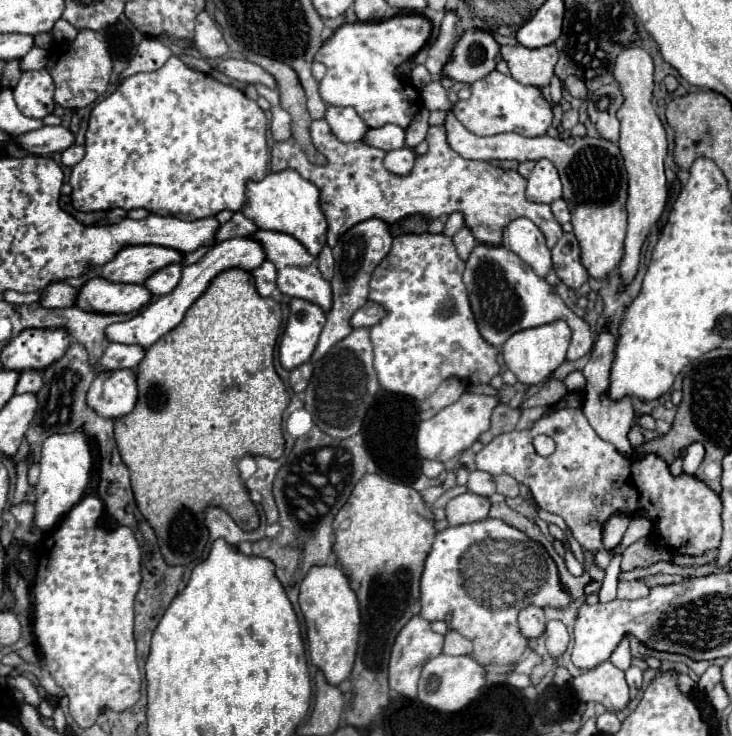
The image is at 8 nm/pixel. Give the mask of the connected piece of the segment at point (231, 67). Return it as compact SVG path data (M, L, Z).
M222 59L216 69L236 81L244 83L264 83L268 87L276 87L276 81L270 73L266 73L260 65L248 61L248 59Z

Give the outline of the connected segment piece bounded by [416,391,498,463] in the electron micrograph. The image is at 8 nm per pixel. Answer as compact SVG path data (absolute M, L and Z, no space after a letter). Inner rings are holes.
M472 391L462 393L462 397L444 407L438 415L434 415L428 421L422 421L418 425L418 435L416 435L416 449L418 455L424 459L436 459L436 461L448 461L452 457L456 457L458 453L462 453L464 449L470 449L472 443L490 427L490 415L496 407L498 399L490 397L490 395L478 395Z

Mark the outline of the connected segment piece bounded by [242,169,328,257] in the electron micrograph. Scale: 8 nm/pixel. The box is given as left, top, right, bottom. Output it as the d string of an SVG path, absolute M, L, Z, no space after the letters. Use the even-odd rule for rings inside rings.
M294 169L270 173L258 183L248 183L248 201L242 213L252 219L258 229L282 231L296 237L314 257L318 257L320 249L326 245L328 221L320 209L320 189L302 179Z

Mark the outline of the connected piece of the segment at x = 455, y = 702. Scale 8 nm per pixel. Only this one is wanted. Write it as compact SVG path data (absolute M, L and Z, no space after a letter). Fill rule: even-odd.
M442 653L438 657L432 657L424 665L420 685L418 685L418 699L424 705L430 705L442 713L456 713L464 709L466 705L470 705L482 693L484 685L486 685L484 665L474 661L470 655L444 655Z

